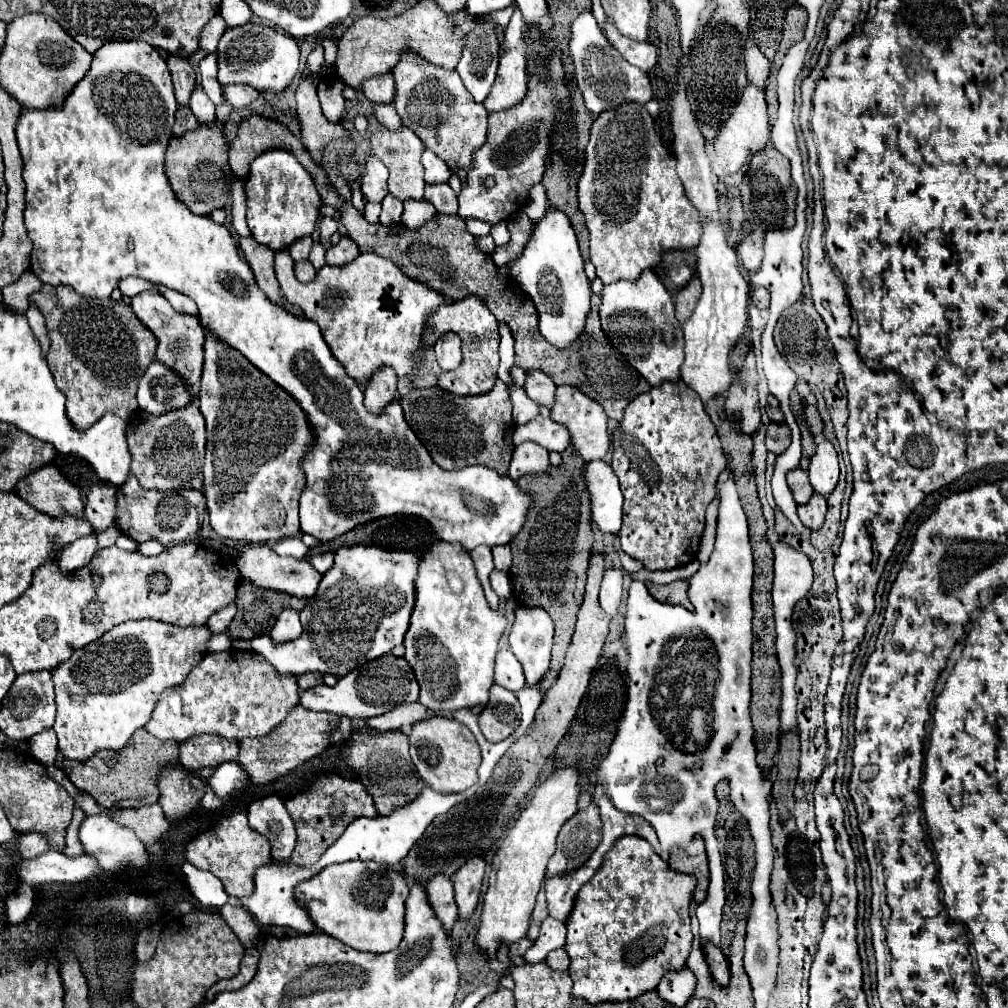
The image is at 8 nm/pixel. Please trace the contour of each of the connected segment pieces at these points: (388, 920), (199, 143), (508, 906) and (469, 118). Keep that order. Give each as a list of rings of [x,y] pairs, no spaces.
[[[346,862],[324,868],[312,880],[296,886],[296,898],[310,910],[318,928],[364,952],[396,950],[404,936],[404,912],[408,882],[398,866],[386,868],[374,862]]]
[[[224,122],[200,124],[196,130],[186,132],[182,138],[172,138],[166,152],[166,174],[172,182],[172,190],[194,214],[210,214],[214,208],[224,208],[232,196],[232,184],[236,176],[228,164],[230,144],[226,138]]]
[[[574,768],[556,770],[536,790],[528,806],[522,810],[514,828],[502,840],[498,852],[492,858],[492,870],[488,880],[488,892],[482,906],[482,924],[476,934],[476,946],[488,958],[494,958],[500,944],[514,944],[528,934],[530,916],[546,876],[546,864],[556,850],[556,836],[564,822],[574,816],[578,802],[578,772]]]
[[[406,52],[394,66],[392,76],[396,80],[394,108],[406,128],[412,128],[422,138],[426,148],[438,154],[452,174],[468,172],[472,168],[474,152],[484,144],[488,134],[488,112],[484,104],[472,100],[472,94],[464,88],[456,70],[446,70]]]

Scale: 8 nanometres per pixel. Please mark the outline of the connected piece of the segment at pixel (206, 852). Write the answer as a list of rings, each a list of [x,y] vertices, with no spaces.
[[[234,810],[230,814],[224,814],[222,820],[208,832],[200,834],[196,840],[192,840],[186,846],[186,860],[194,864],[200,870],[208,870],[214,876],[218,876],[228,892],[228,896],[234,898],[246,898],[252,896],[252,876],[260,864],[270,864],[270,844],[264,836],[250,830],[248,818],[244,810]]]

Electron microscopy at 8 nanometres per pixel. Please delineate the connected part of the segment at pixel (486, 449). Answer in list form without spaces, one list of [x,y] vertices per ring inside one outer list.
[[[496,380],[496,386],[480,396],[454,396],[438,386],[426,390],[414,388],[408,396],[402,396],[400,402],[404,406],[406,422],[440,468],[460,470],[478,464],[492,468],[502,476],[508,472],[516,426],[512,422],[510,386],[506,382]]]

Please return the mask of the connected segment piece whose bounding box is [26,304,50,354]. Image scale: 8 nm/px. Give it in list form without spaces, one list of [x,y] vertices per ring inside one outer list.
[[[30,304],[30,308],[28,308],[28,312],[26,312],[26,318],[28,318],[28,322],[30,322],[30,328],[32,328],[32,332],[34,332],[34,336],[40,340],[40,344],[42,344],[42,352],[46,354],[48,352],[48,346],[50,346],[50,340],[48,340],[48,334],[46,334],[46,320],[44,320],[44,314],[38,310],[38,308],[34,308],[36,304]]]

